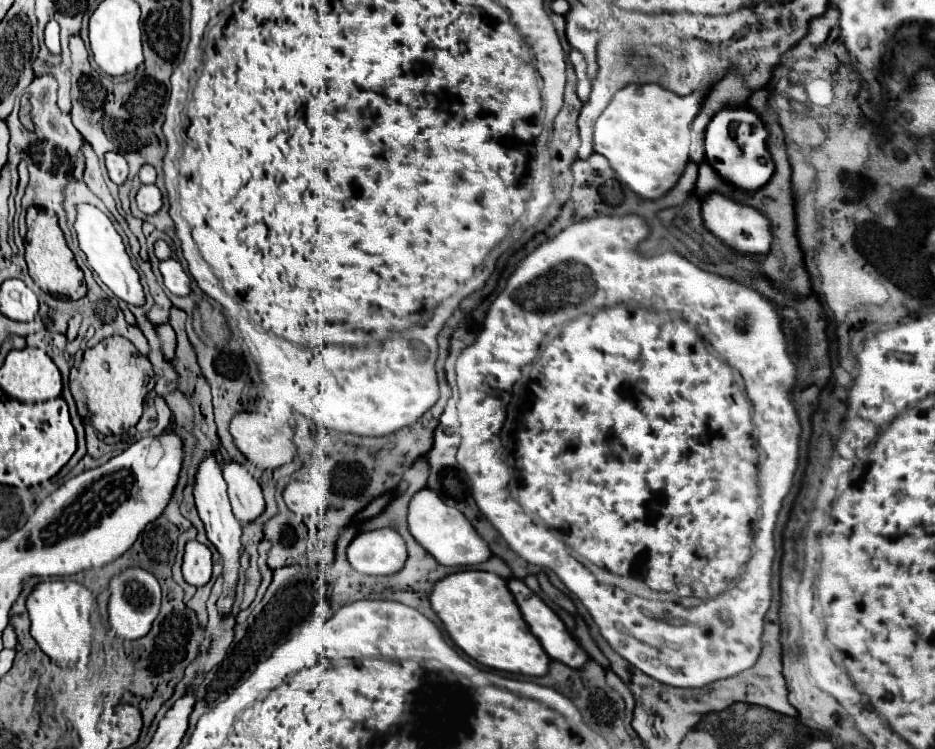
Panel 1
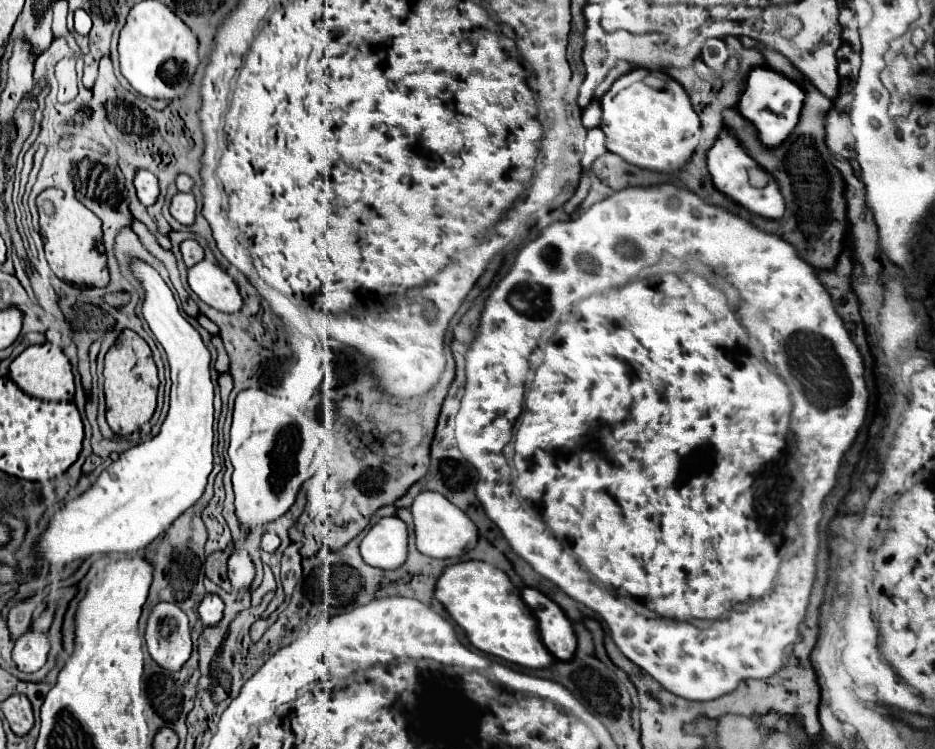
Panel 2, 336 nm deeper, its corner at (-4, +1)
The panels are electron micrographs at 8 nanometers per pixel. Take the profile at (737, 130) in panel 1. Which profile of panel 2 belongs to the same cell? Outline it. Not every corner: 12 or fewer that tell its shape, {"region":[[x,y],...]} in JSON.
{"region":[[767,67],[749,73],[737,111],[759,143],[779,147],[805,93]]}

